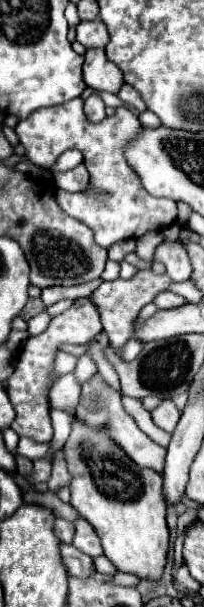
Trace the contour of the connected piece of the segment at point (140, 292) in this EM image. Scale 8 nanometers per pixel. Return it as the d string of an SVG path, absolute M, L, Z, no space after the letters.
M141 269L131 279L105 281L97 287L97 291L91 295L91 299L95 301L95 305L101 313L101 323L103 323L103 329L107 331L107 335L109 335L109 343L111 343L113 349L119 349L125 341L129 341L133 337L133 321L139 315L141 307L151 303L157 293L169 289L171 283L173 281L167 277L167 273L157 275L151 269Z

